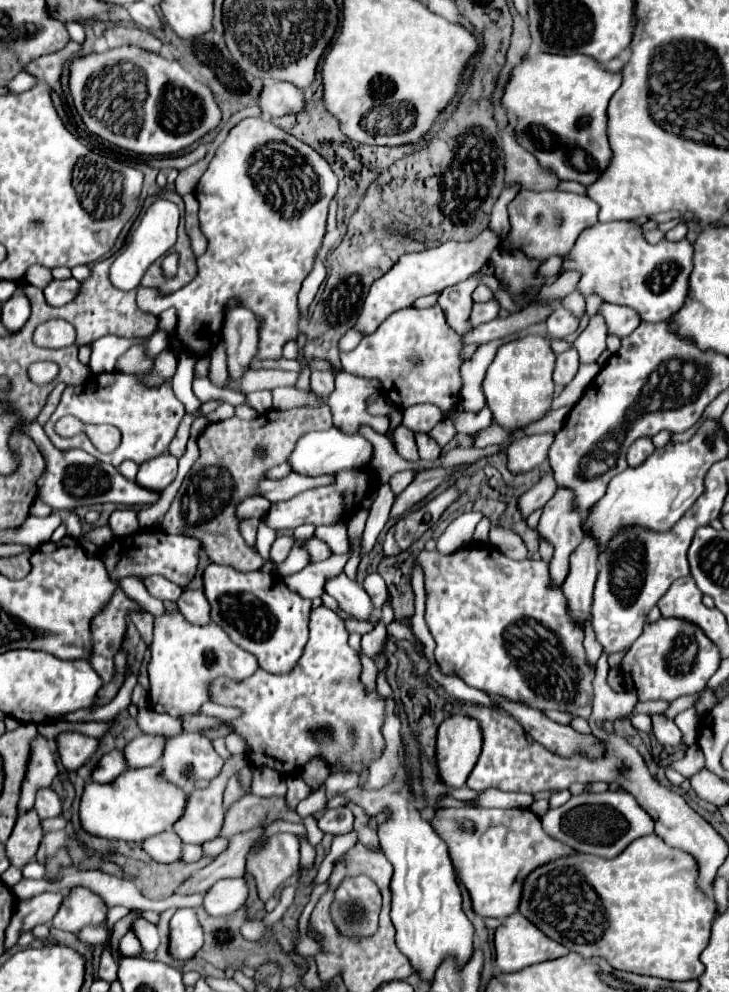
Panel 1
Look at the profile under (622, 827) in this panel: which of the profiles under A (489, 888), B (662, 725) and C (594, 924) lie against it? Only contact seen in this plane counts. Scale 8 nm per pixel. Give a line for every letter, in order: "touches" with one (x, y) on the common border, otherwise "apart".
A: touches (554, 837)
B: apart
C: touches (617, 854)

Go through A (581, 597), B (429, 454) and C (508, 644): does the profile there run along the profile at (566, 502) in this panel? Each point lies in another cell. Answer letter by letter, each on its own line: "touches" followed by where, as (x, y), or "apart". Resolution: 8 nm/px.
A: touches (569, 556)
B: apart
C: touches (550, 578)

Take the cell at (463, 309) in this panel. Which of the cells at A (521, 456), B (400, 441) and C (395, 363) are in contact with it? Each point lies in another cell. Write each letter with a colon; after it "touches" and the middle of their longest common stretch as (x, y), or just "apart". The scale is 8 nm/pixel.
A: apart
B: apart
C: touches (446, 319)

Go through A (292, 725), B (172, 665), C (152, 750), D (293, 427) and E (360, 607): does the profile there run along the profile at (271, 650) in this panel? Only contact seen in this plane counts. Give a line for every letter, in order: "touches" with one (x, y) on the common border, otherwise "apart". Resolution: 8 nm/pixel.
A: touches (299, 656)
B: touches (236, 643)
C: apart
D: touches (234, 567)
E: apart

